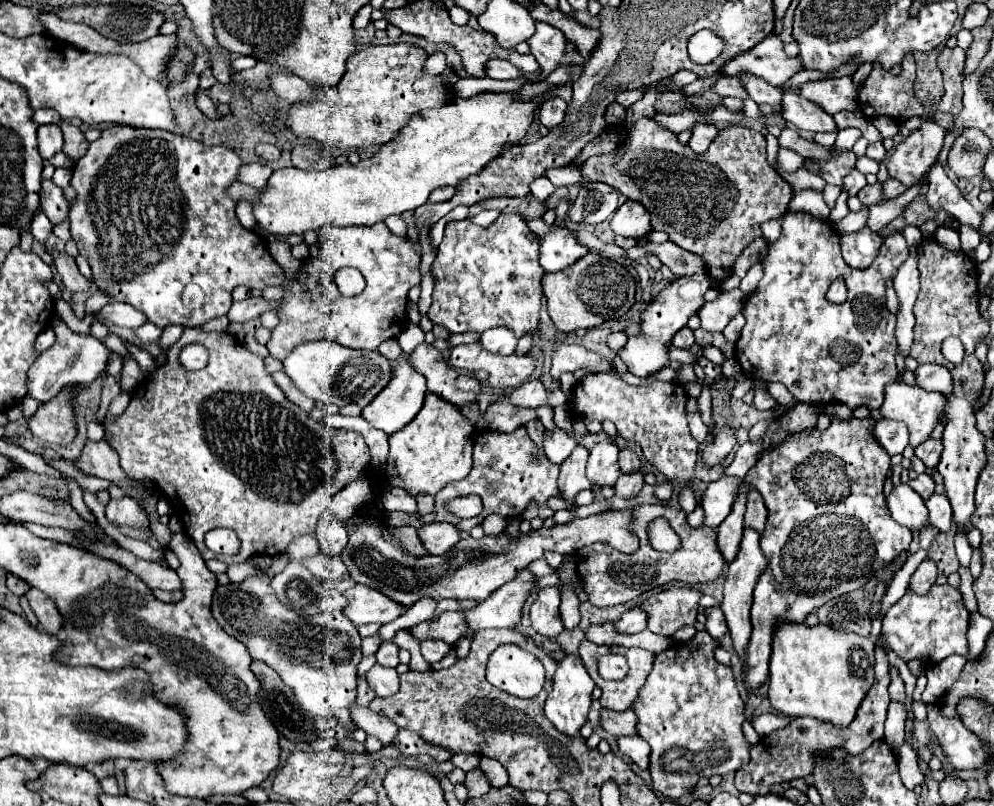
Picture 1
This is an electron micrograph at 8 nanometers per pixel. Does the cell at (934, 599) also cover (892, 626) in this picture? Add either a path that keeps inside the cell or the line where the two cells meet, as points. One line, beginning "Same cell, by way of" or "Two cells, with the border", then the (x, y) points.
Same cell, by way of (920, 627)

